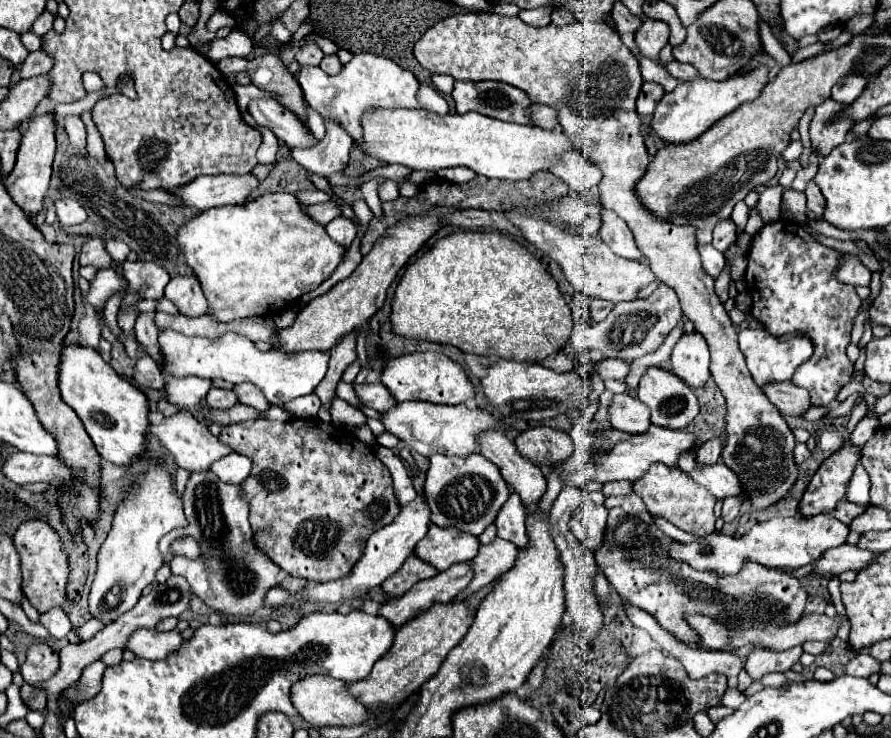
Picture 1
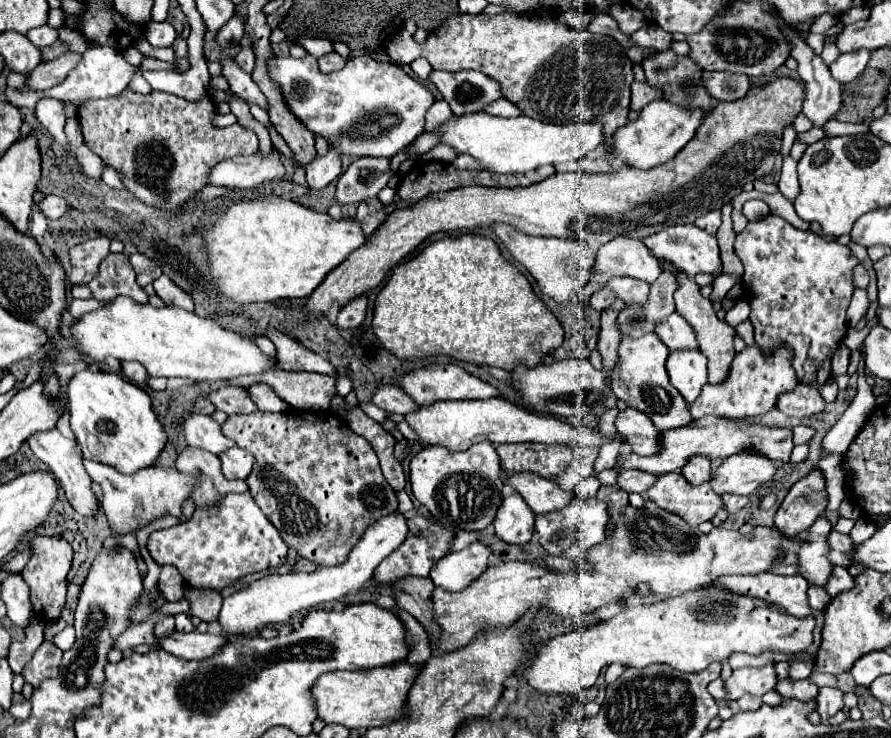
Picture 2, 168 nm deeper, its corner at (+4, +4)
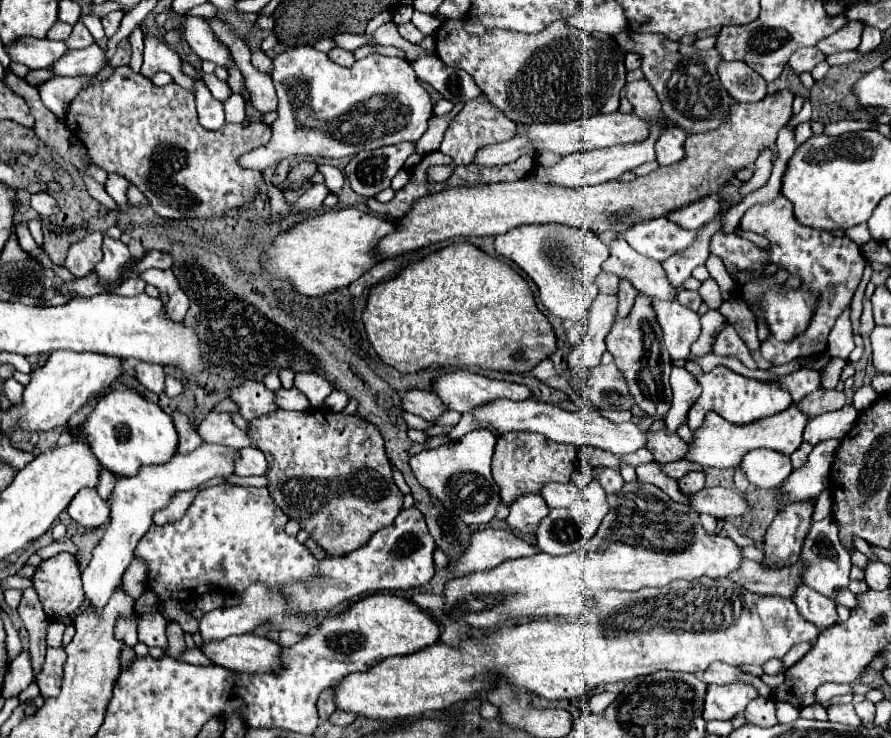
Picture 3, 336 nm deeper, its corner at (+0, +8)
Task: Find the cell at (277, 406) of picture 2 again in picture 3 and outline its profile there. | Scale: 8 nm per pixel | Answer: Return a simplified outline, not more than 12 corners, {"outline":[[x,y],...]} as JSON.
{"outline":[[281,388],[277,406],[297,412],[311,410],[307,396],[297,388]]}

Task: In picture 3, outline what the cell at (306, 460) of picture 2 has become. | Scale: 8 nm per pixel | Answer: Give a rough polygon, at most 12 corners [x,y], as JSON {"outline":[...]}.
{"outline":[[329,410],[249,422],[271,498],[343,556],[403,494],[381,432]]}

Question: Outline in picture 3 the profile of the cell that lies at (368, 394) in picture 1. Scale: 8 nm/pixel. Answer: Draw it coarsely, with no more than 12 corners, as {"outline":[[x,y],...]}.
{"outline":[[407,390],[403,408],[429,420],[447,412],[441,398],[425,390]]}

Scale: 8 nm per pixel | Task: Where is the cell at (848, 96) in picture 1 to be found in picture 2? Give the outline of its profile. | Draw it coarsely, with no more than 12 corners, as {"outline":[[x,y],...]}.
{"outline":[[869,52],[841,54],[829,68],[839,84],[865,70]]}

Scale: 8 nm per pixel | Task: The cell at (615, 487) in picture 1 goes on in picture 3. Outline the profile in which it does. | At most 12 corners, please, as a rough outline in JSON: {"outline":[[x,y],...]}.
{"outline":[[691,460],[671,462],[661,466],[675,480],[703,466]]}

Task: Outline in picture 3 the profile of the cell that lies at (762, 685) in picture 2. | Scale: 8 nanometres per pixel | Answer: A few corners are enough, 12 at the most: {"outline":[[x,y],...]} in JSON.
{"outline":[[707,684],[703,718],[733,720],[757,698],[749,684]]}

